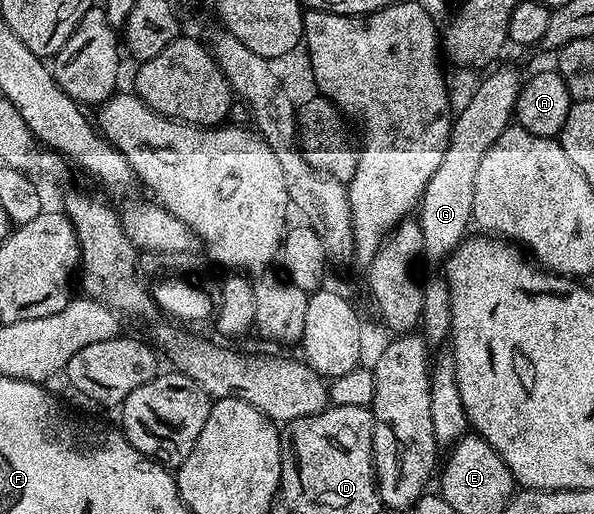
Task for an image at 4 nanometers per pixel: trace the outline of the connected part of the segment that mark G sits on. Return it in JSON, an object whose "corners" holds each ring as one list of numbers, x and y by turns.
{"corners":[[495,67,487,80,478,84,478,89,470,96,470,101,463,106,454,117,454,125,450,131,450,141,444,150,444,158,440,158,440,166,436,166,436,174,428,178,428,186,424,190,422,199,418,201,416,219,420,226,420,234,424,234,422,256,430,259,432,263,441,265,452,255,461,240,466,239,472,228,474,218,474,195,476,194,476,173,480,170,480,161,484,154,504,134,504,130,511,127,514,107,518,101,518,92,524,83,523,77,518,77,514,68]]}

